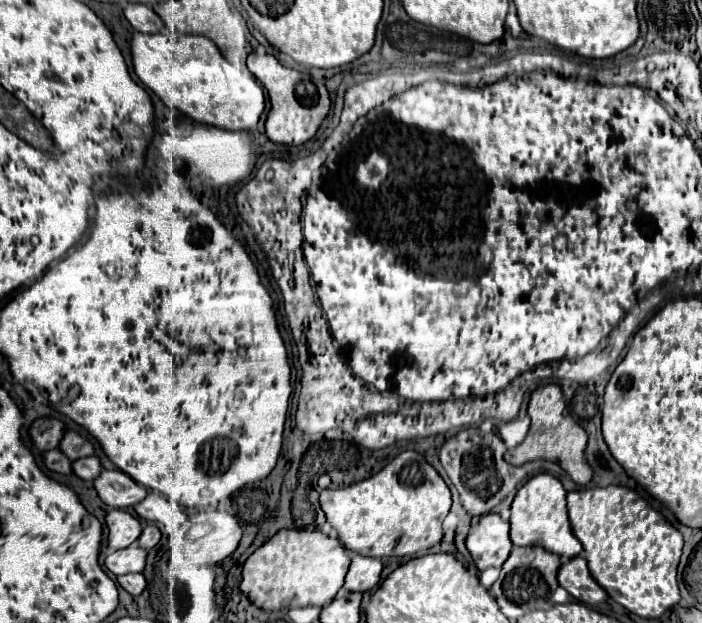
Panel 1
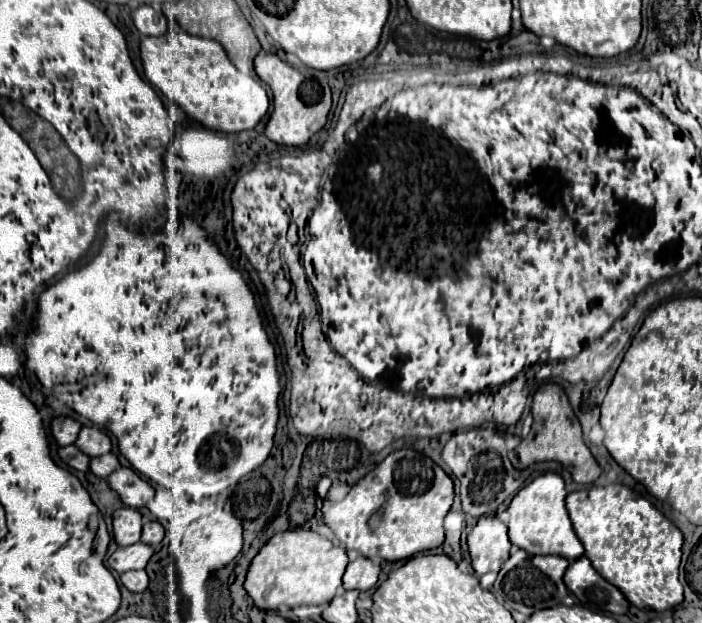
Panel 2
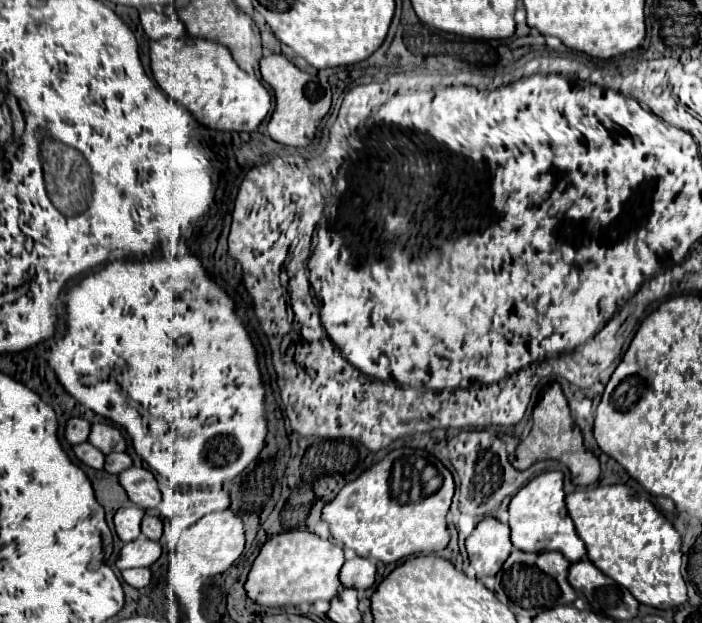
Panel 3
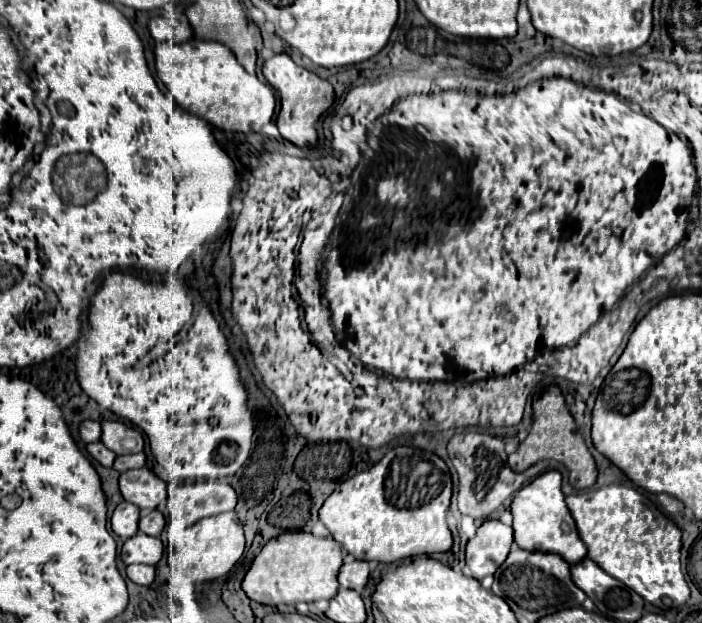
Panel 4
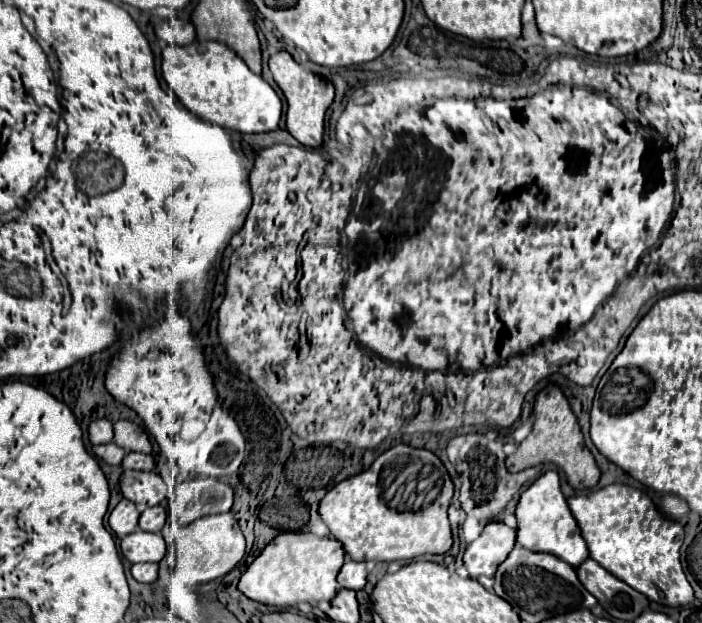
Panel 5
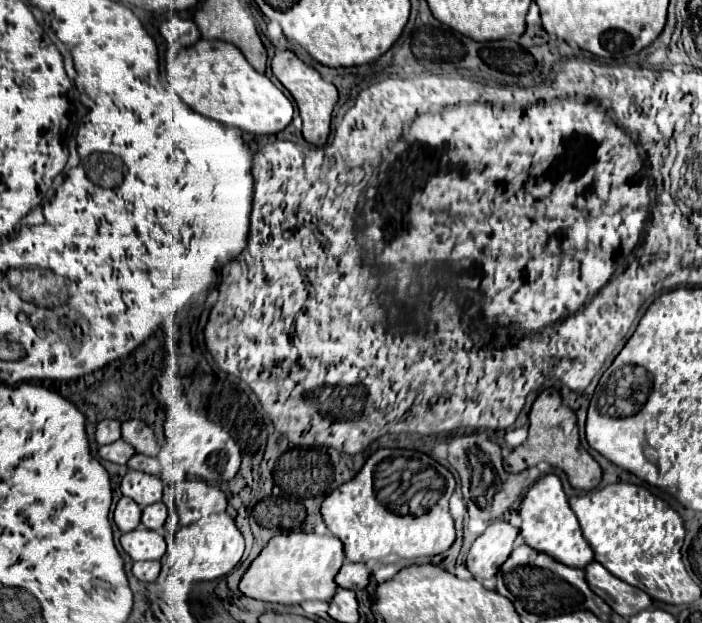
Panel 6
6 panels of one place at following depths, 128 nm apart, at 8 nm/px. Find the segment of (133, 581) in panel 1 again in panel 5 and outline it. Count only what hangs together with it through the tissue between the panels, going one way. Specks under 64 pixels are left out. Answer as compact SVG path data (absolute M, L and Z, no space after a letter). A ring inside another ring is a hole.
M134 564L132 576L138 582L154 582L158 578L158 564Z

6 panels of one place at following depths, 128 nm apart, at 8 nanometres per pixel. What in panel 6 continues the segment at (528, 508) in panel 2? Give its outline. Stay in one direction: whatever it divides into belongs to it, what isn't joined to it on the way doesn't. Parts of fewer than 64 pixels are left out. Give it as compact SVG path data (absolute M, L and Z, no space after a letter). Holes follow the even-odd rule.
M546 474L542 476L524 496L522 504L520 504L520 518L522 518L522 526L520 526L520 536L524 538L524 542L530 548L536 548L538 552L544 552L548 556L552 556L554 560L560 560L566 566L572 568L584 568L594 560L592 548L588 546L588 542L582 536L580 524L576 520L576 514L572 512L568 498L562 490L562 482L556 474Z

